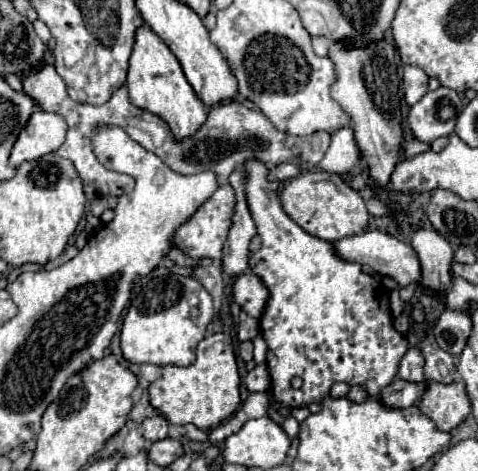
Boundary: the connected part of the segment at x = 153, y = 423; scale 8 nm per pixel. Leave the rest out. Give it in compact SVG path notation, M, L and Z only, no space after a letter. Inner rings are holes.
M162 414L150 416L142 422L142 430L144 430L144 438L150 442L162 440L168 436L168 420Z

